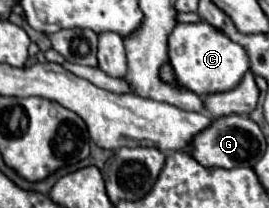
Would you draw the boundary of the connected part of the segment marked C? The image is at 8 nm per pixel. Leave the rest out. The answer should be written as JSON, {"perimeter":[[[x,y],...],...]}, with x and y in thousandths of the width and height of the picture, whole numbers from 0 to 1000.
{"perimeter":[[[766,106],[662,115],[625,183],[625,269],[669,413],[684,413],[706,442],[729,442],[736,462],[862,433],[929,337],[929,288],[914,240],[900,240],[900,221],[840,183]]]}

